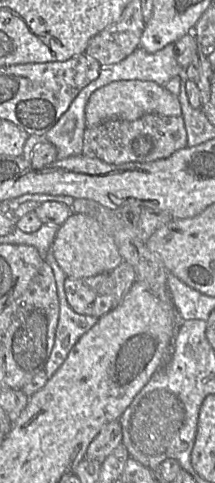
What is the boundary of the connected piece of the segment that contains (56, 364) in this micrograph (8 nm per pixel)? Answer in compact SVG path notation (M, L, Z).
M51 249L47 253L45 260L53 269L59 299L59 320L56 328L55 341L44 367L49 378L64 362L69 351L78 339L95 325L99 317L78 314L71 308L64 290L64 283L67 276L58 265Z

